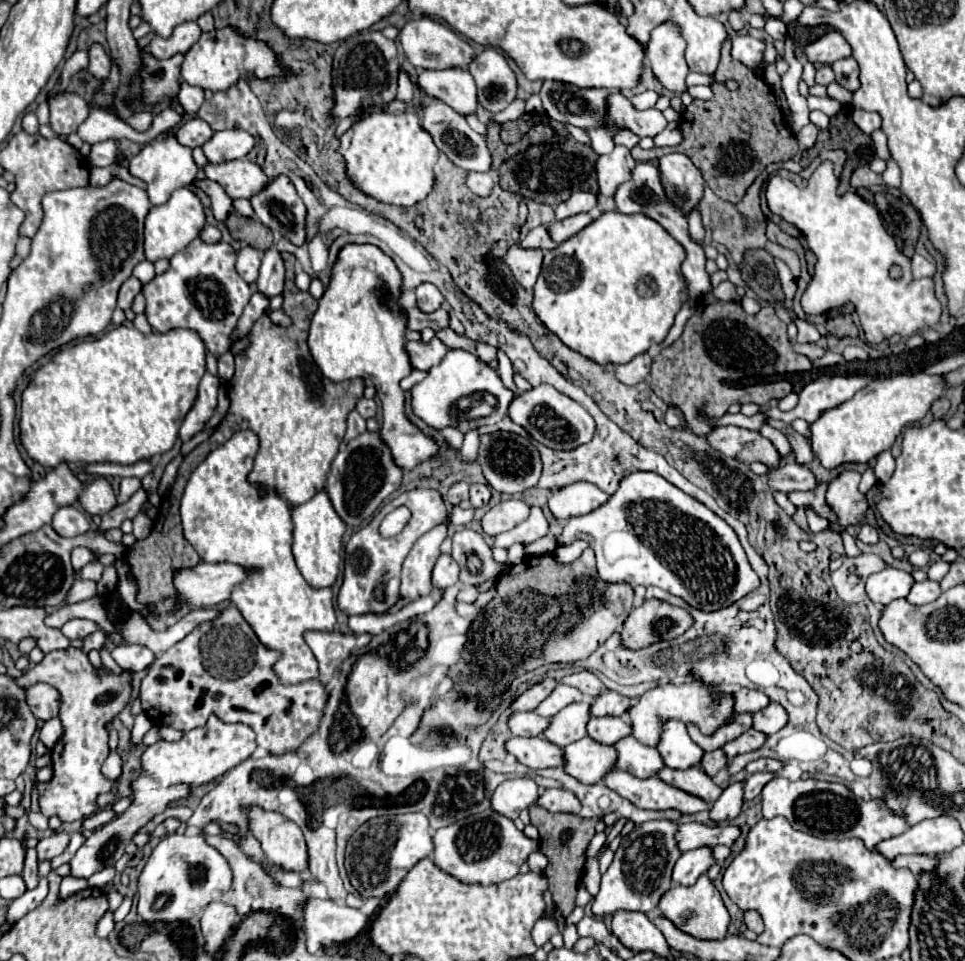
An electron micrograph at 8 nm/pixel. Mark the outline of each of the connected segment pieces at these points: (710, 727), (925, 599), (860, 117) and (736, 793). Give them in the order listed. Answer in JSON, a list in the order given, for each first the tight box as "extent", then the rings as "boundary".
[{"extent":[629,679,735,747],"boundary":[[[693,679],[683,685],[667,683],[667,685],[649,689],[629,709],[629,717],[633,721],[633,737],[647,747],[657,747],[661,733],[663,733],[663,725],[669,719],[677,719],[683,723],[695,723],[703,735],[713,735],[721,725],[727,725],[733,721],[735,717],[733,707],[735,707],[733,695],[719,691],[717,685],[707,685],[701,679]]]},{"extent":[907,579,941,605],"boundary":[[[925,579],[921,583],[915,583],[907,595],[907,601],[911,605],[925,605],[925,603],[931,603],[935,601],[937,597],[941,595],[941,587],[937,581],[931,581],[931,579]]]},{"extent":[853,109,881,135],"boundary":[[[863,109],[853,111],[853,122],[867,135],[871,135],[877,129],[881,129],[881,115],[869,113],[869,111],[863,111]]]},{"extent":[709,783,743,823],"boundary":[[[733,783],[713,803],[709,811],[709,819],[715,823],[731,821],[741,813],[741,807],[743,807],[743,783]]]}]

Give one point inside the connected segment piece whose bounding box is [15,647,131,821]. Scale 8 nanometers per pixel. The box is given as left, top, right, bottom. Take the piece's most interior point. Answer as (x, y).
(89, 699)

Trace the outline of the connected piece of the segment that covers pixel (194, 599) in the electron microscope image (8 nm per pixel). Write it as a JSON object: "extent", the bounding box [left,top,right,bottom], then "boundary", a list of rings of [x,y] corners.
{"extent":[175,563,251,607],"boundary":[[[199,563],[197,567],[189,569],[189,571],[179,571],[175,575],[175,587],[177,587],[177,605],[185,605],[191,603],[195,607],[213,607],[219,605],[223,601],[229,601],[231,591],[235,585],[243,583],[251,573],[245,567],[233,565],[233,563]]]}

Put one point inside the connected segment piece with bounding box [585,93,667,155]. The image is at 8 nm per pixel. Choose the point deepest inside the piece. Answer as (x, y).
(621, 114)

